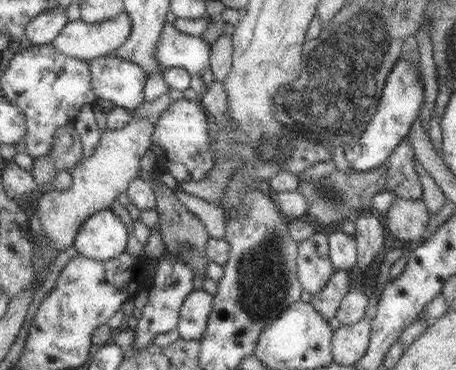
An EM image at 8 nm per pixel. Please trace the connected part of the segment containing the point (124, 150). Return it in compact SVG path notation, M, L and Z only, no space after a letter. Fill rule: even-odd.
M133 117L122 129L108 128L101 134L96 151L90 157L82 159L81 163L71 170L71 189L62 191L49 187L44 190L43 196L39 199L37 213L42 217L41 225L45 237L56 249L56 253L72 249L86 221L95 213L110 210L118 195L127 192L133 181L140 179L140 159L153 145L155 125L150 118Z

